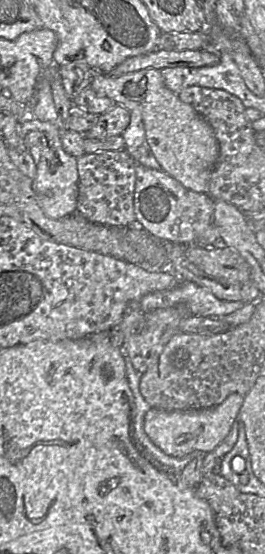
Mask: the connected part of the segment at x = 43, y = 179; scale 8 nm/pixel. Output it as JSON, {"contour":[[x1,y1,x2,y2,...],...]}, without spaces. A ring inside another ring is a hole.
{"contour":[[38,119,22,122,23,137,27,134,27,148,37,146,41,150,40,161,33,180,33,188,39,205,51,219,66,218,76,214,78,198,77,158,67,154,61,144,61,131,52,122]]}

